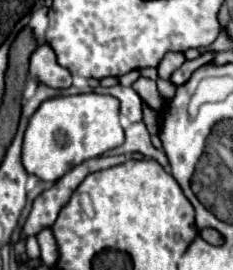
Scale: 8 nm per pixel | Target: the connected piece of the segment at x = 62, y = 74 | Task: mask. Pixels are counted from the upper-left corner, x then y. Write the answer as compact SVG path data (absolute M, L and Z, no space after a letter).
M43 43L37 47L37 51L31 55L31 67L29 67L29 77L37 83L43 83L53 89L67 89L71 87L71 73L63 69L57 59L53 49Z

